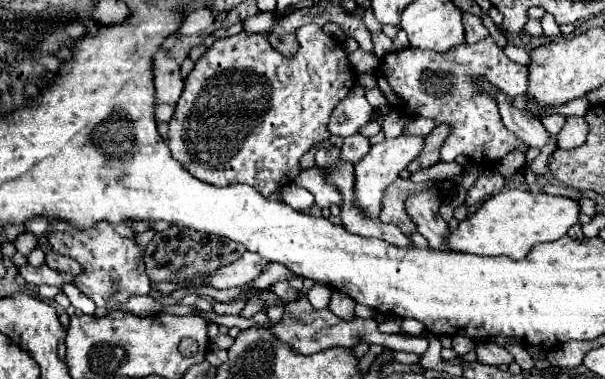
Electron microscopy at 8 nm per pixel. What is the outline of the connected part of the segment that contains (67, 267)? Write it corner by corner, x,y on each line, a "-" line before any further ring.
46,253
46,263
52,267
52,269
56,269
56,271
60,271
60,273
68,273
68,275
80,275
84,269
74,261
74,259
70,259
70,257
64,257
64,255
58,255
58,253

